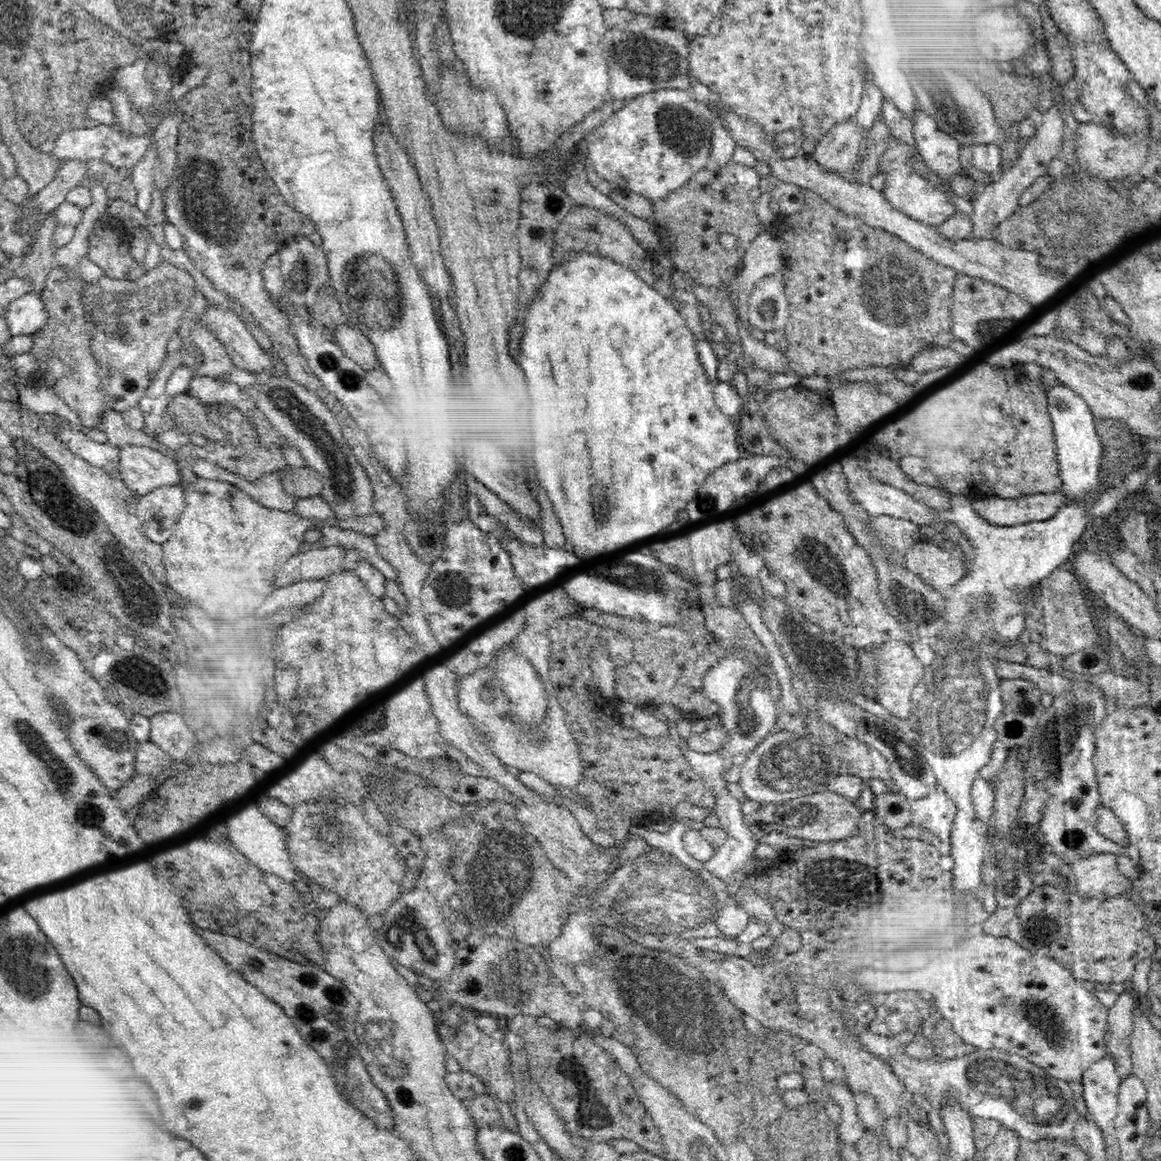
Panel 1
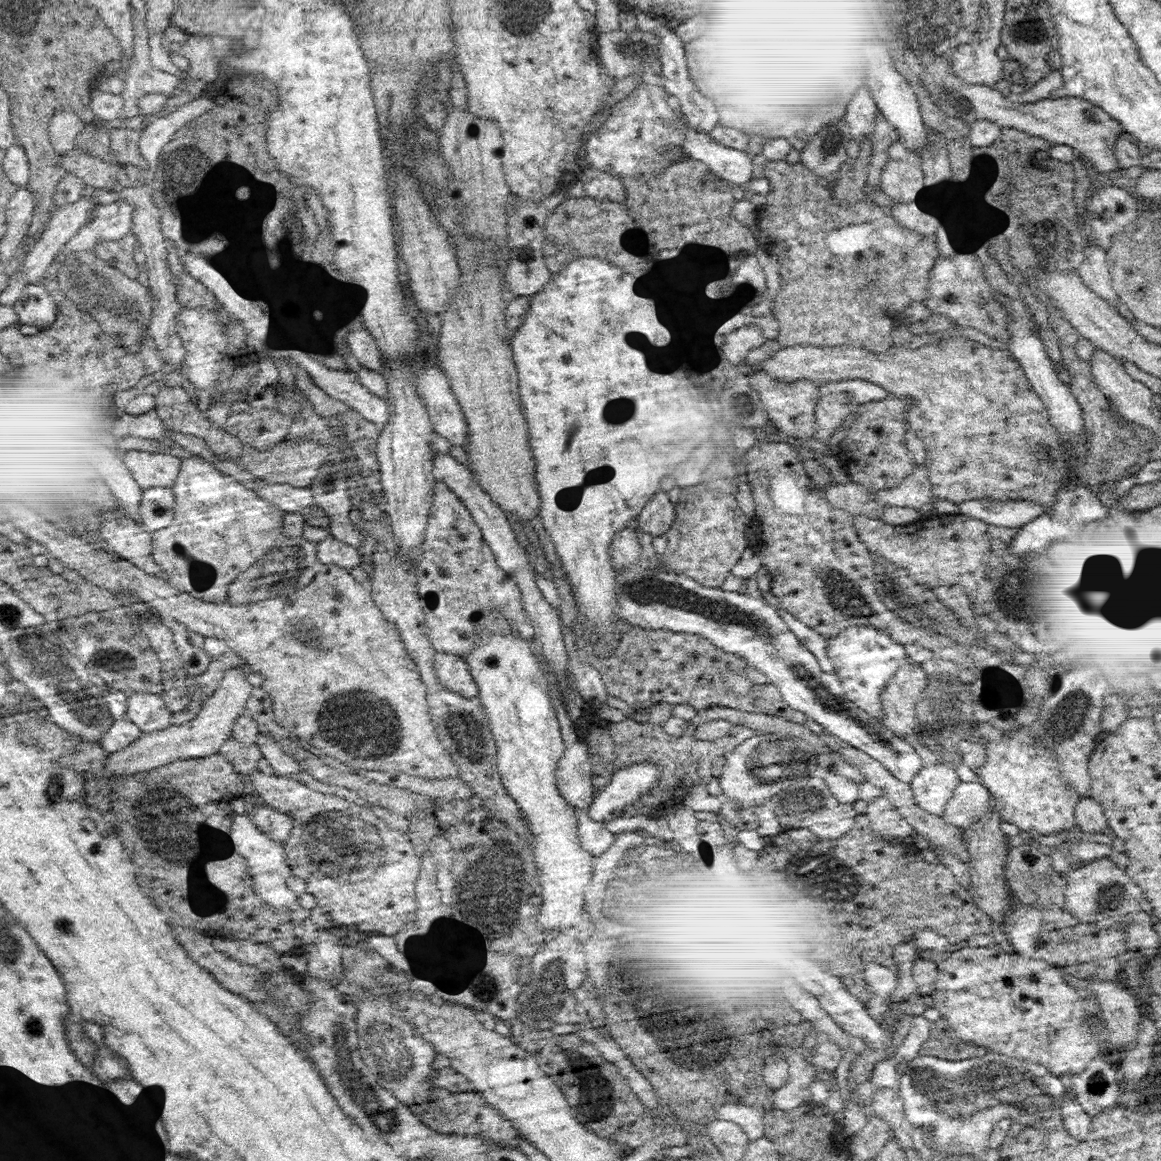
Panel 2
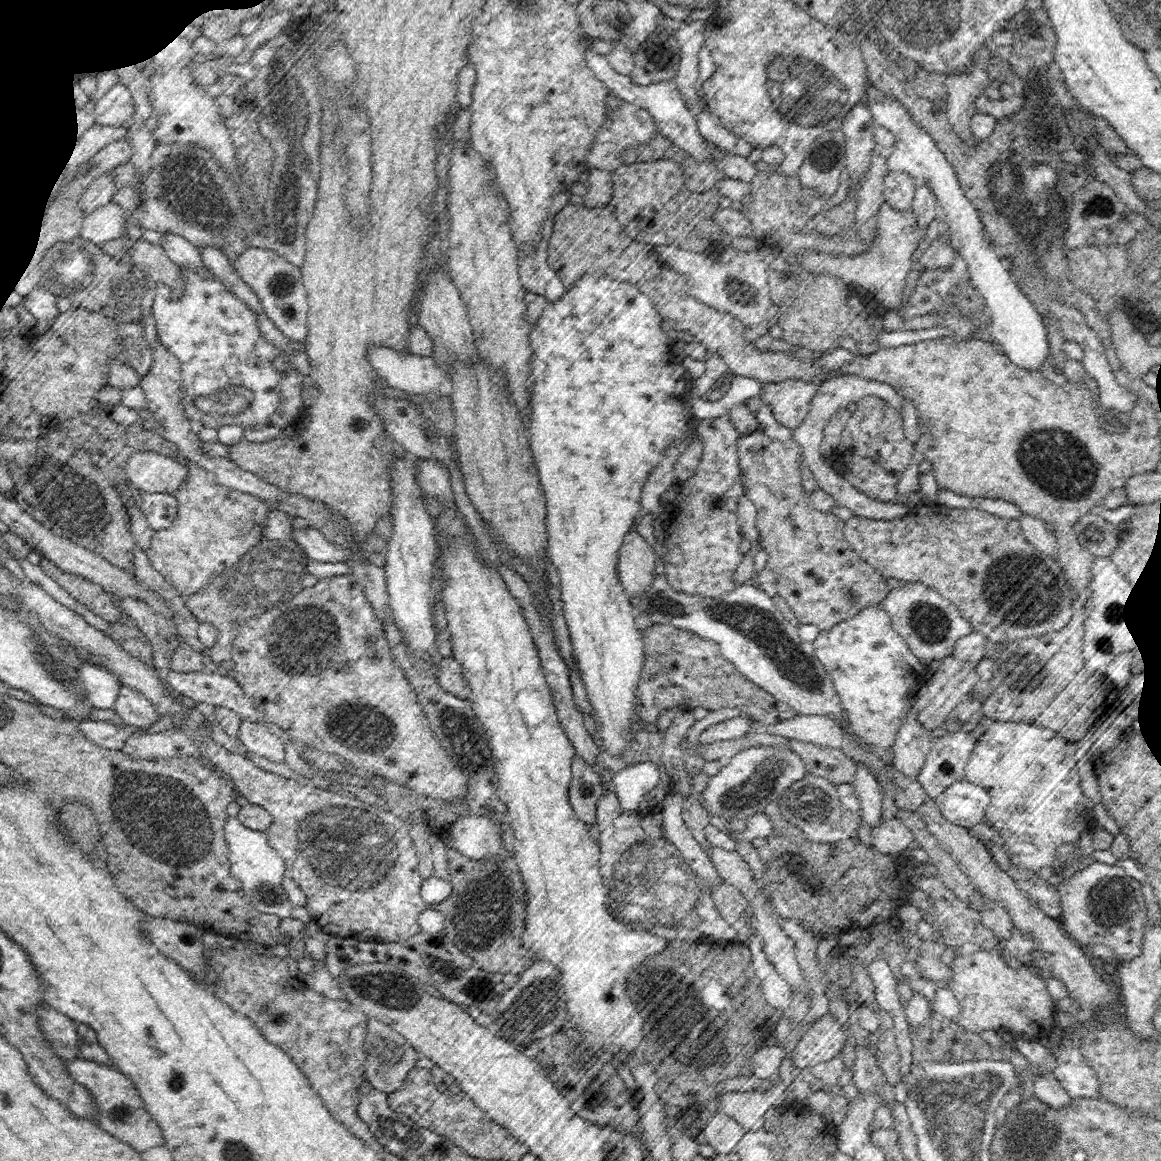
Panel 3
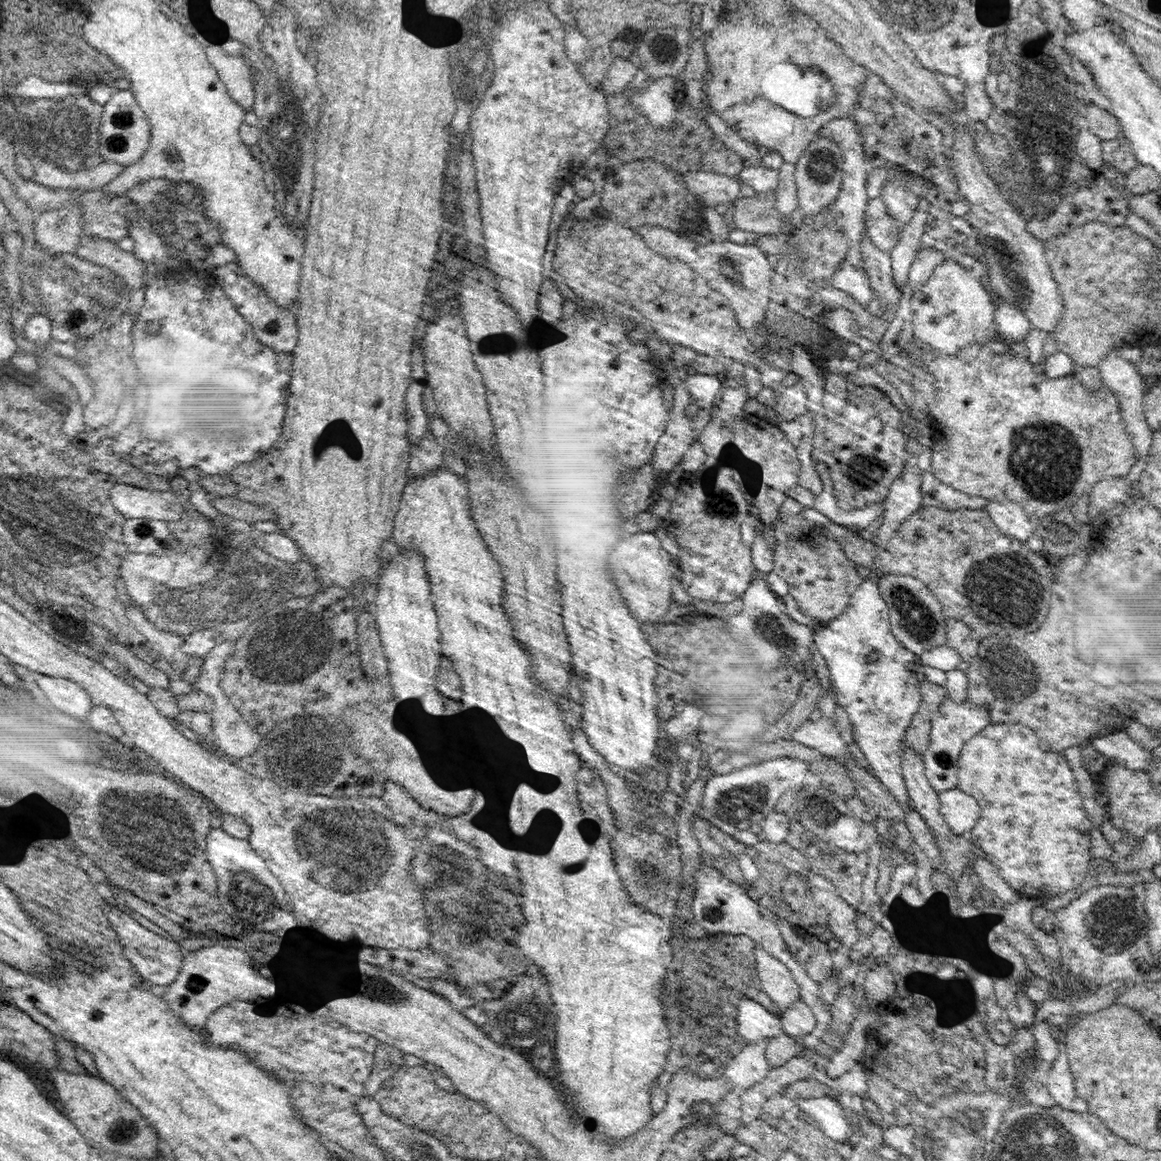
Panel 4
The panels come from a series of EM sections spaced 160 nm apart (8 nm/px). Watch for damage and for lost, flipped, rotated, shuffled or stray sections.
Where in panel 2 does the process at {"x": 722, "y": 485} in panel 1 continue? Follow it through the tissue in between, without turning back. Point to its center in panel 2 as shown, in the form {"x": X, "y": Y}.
{"x": 688, "y": 474}

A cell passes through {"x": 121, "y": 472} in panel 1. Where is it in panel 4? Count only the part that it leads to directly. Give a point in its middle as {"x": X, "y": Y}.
{"x": 134, "y": 502}

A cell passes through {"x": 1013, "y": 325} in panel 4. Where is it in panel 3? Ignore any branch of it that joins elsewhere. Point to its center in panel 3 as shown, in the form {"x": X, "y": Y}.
{"x": 1015, "y": 324}

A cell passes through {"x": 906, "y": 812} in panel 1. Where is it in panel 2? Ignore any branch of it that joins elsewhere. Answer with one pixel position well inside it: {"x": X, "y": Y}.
{"x": 887, "y": 824}

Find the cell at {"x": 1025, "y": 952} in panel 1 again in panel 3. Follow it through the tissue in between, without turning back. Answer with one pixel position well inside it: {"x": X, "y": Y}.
{"x": 992, "y": 996}

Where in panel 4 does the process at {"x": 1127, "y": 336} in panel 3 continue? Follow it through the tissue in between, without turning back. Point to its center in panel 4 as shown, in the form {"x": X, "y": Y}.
{"x": 1118, "y": 376}

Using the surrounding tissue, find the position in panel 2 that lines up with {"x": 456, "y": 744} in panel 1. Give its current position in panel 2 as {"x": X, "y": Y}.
{"x": 463, "y": 758}

